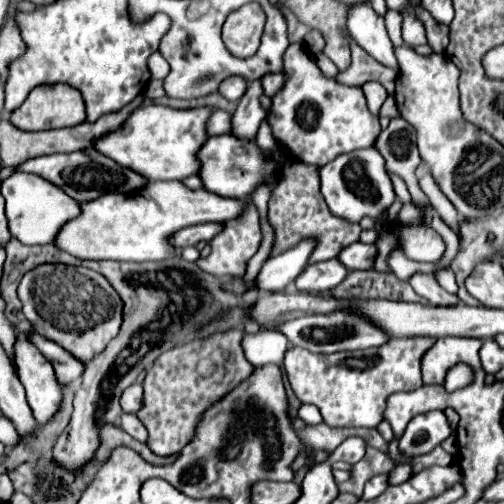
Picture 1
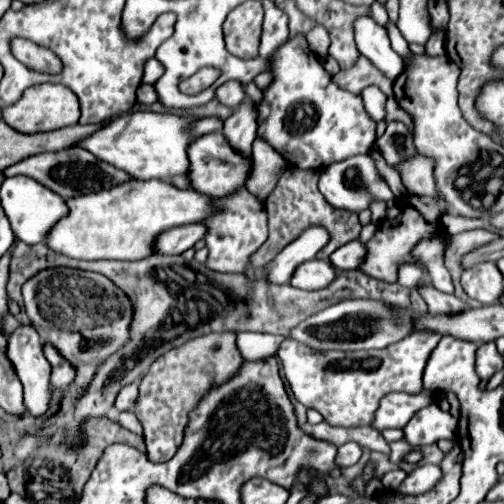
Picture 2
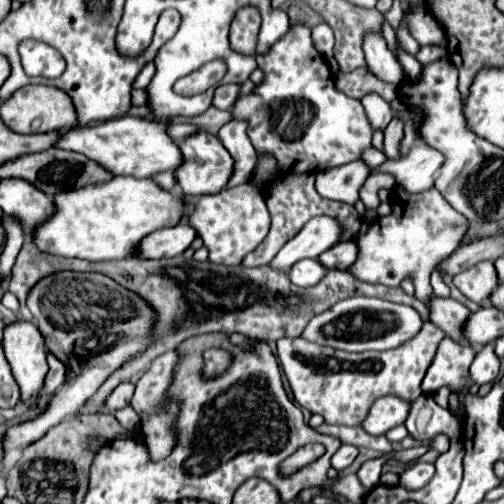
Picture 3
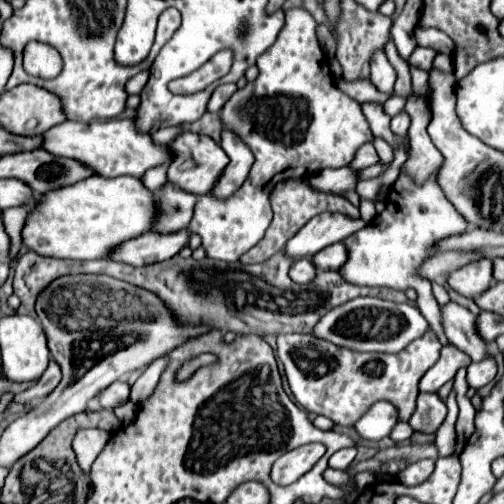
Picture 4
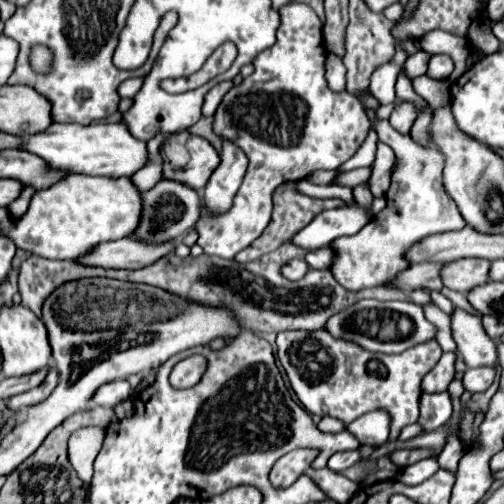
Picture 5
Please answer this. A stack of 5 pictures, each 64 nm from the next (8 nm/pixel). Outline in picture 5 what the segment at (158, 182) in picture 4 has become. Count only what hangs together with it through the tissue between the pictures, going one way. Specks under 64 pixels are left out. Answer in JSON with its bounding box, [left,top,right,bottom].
[132,160,162,190]

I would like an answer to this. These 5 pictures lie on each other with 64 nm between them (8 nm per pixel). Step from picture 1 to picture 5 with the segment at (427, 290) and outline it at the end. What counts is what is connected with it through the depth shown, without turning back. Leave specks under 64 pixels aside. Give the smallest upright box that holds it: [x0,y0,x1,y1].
[452,310,496,368]

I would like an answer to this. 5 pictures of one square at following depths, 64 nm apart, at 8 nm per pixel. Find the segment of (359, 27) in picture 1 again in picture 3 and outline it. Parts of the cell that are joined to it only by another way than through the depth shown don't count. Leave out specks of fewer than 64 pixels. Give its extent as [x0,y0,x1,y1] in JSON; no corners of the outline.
[364,34,402,84]

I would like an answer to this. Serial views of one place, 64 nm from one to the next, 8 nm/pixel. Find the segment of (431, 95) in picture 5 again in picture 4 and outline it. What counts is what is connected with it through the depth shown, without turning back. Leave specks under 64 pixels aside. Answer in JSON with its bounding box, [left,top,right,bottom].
[410,68,428,98]

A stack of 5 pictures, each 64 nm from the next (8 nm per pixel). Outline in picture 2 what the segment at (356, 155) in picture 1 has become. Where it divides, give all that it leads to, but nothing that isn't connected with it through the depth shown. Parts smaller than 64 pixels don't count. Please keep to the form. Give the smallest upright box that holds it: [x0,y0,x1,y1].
[318,154,394,212]

